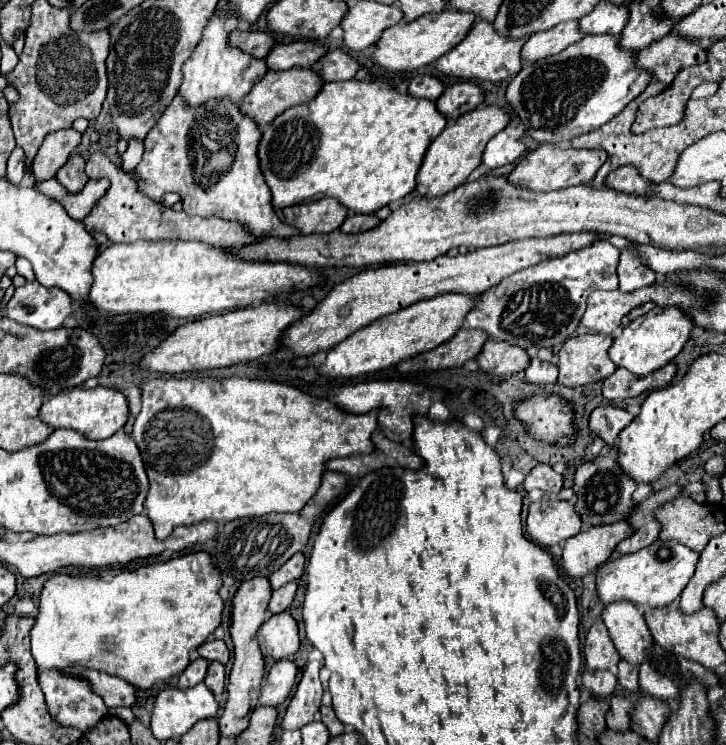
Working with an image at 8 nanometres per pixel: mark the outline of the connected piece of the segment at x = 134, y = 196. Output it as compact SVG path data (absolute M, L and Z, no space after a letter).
M90 156L86 162L86 176L90 180L96 180L96 178L110 180L108 192L94 204L90 214L84 218L84 226L90 234L102 232L108 236L110 242L132 244L138 240L152 240L152 242L156 240L188 240L188 242L196 240L196 242L212 244L212 246L244 246L244 244L256 242L256 238L248 236L248 232L236 222L228 222L220 218L188 216L184 212L174 212L172 208L160 202L154 202L152 198L142 194L138 190L138 184L128 174L124 174L120 168L116 168L112 160L106 156Z

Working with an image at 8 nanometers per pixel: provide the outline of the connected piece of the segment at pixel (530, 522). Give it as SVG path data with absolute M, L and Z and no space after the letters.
M558 498L540 500L530 504L526 518L526 534L544 548L560 544L580 532L580 516L574 512L572 502Z

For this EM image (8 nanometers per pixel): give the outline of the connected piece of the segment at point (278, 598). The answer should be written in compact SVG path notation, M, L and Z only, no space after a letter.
M288 582L286 586L274 590L274 592L272 592L272 600L270 600L268 610L270 610L272 614L282 612L282 610L288 610L290 604L292 604L292 600L294 600L296 590L298 590L298 582Z

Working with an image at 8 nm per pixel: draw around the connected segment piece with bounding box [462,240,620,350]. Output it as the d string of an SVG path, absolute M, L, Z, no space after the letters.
M596 240L586 248L524 268L478 294L462 322L462 330L478 328L492 340L504 340L524 350L532 344L554 348L574 334L586 310L586 298L594 290L618 288L618 256L620 250L608 240Z

